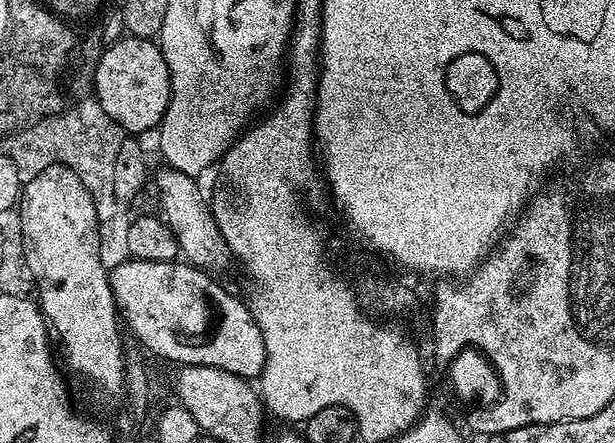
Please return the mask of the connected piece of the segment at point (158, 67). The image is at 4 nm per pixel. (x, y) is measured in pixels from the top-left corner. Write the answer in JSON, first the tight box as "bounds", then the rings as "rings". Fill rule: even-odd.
{"bounds":[92,37,173,137],"rings":[[[122,37],[101,52],[97,70],[93,72],[92,90],[106,113],[122,132],[141,137],[144,131],[160,128],[161,118],[173,94],[167,61],[160,46],[152,39]]]}

